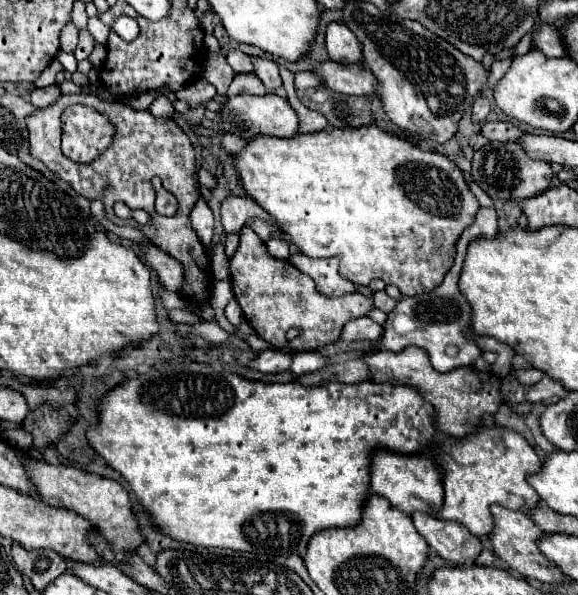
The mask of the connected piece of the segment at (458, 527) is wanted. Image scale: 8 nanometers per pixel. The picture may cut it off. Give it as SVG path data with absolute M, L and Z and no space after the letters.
M414 512L412 520L428 546L452 564L474 564L476 556L482 552L480 540L470 532L466 534L466 528L458 522L438 520L424 512Z

